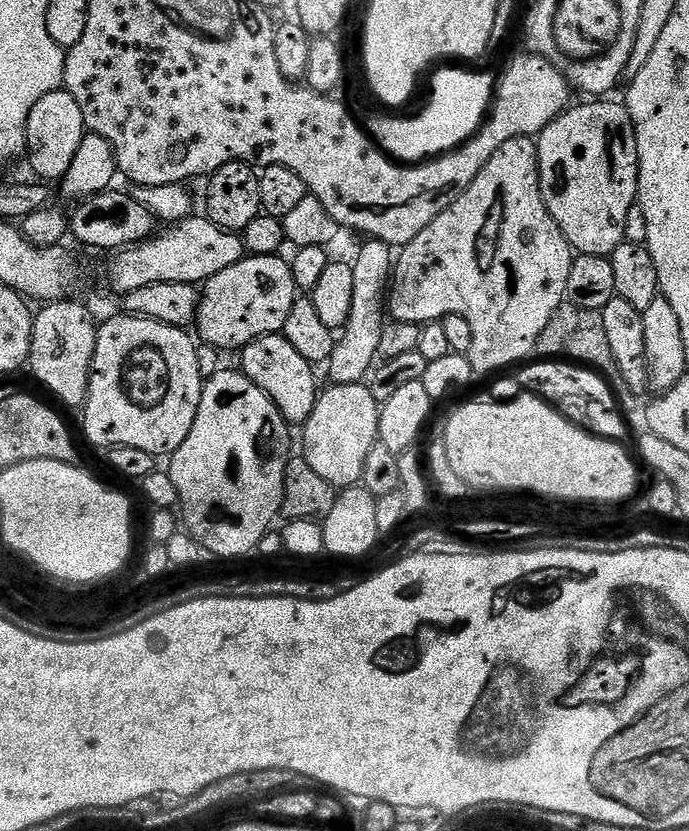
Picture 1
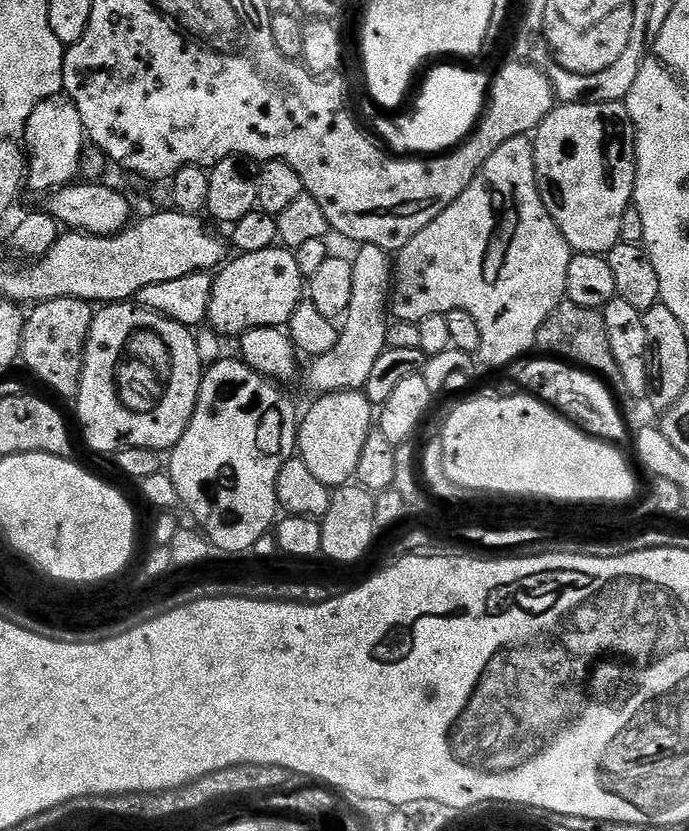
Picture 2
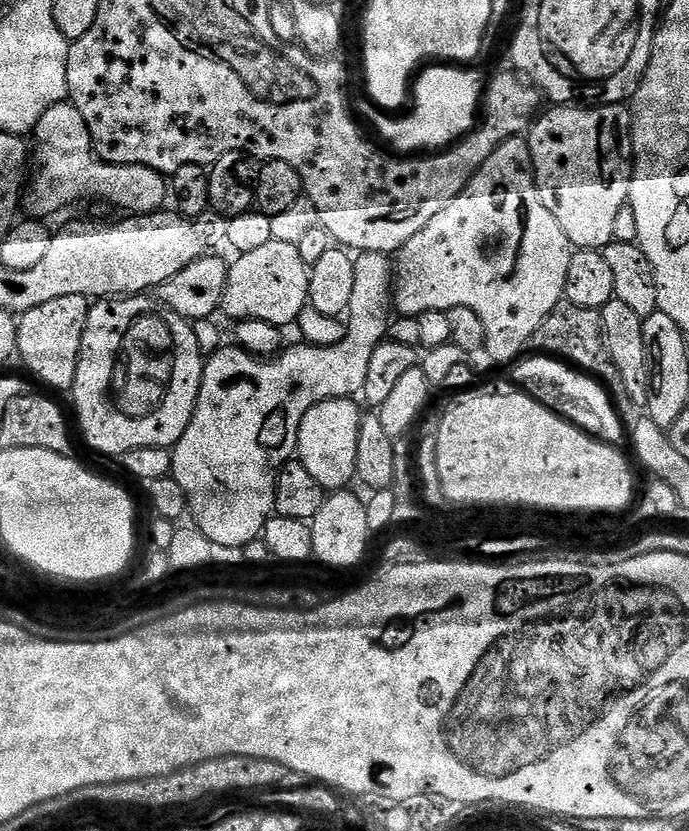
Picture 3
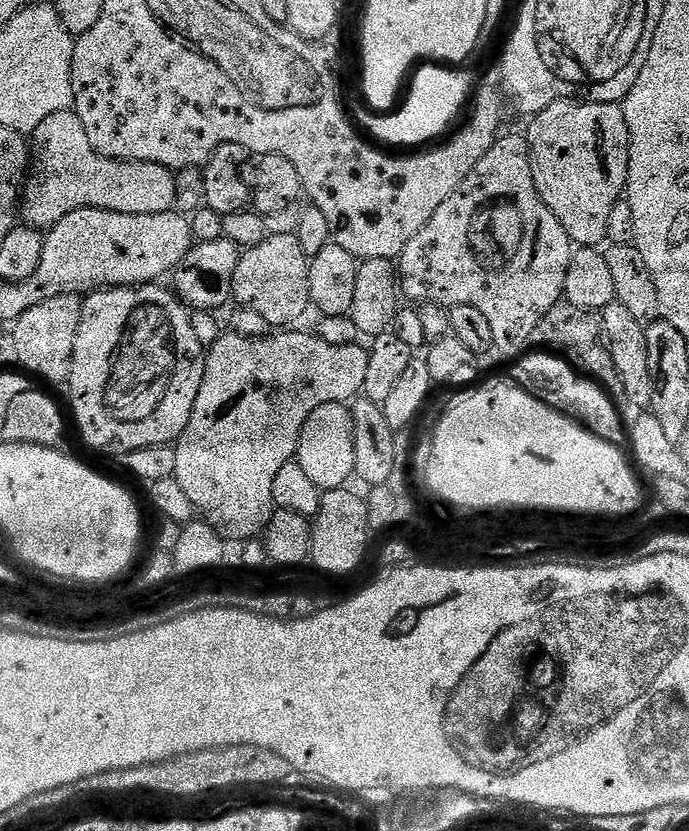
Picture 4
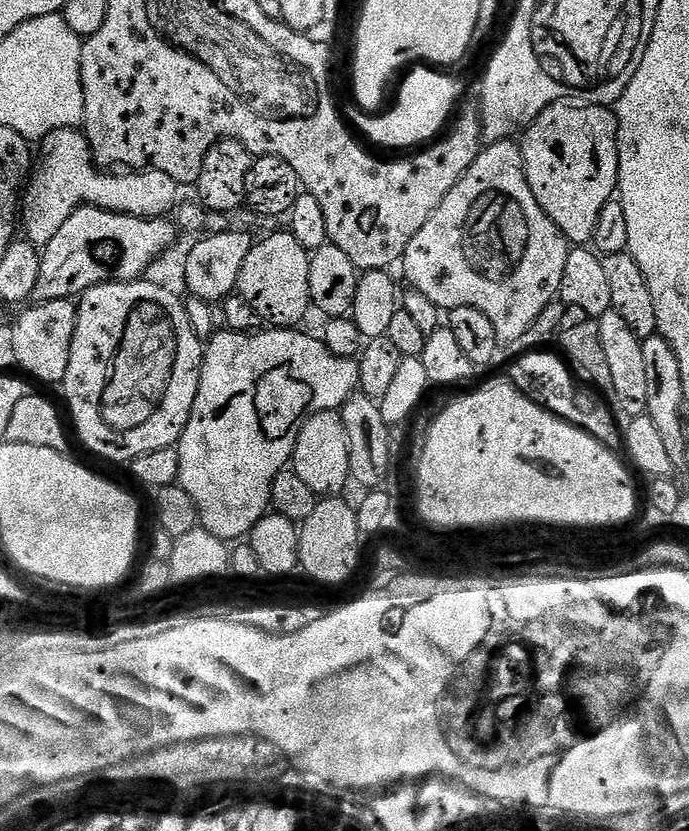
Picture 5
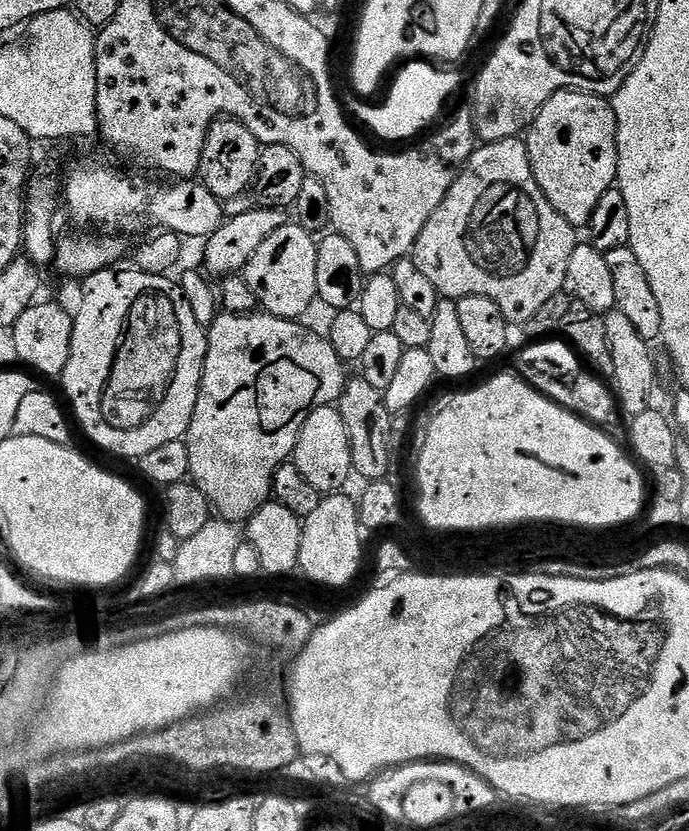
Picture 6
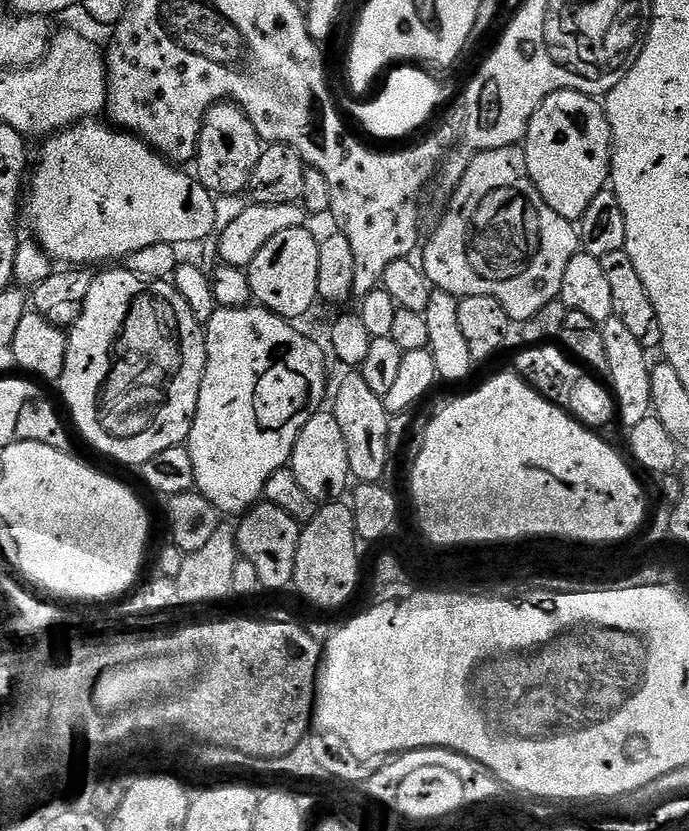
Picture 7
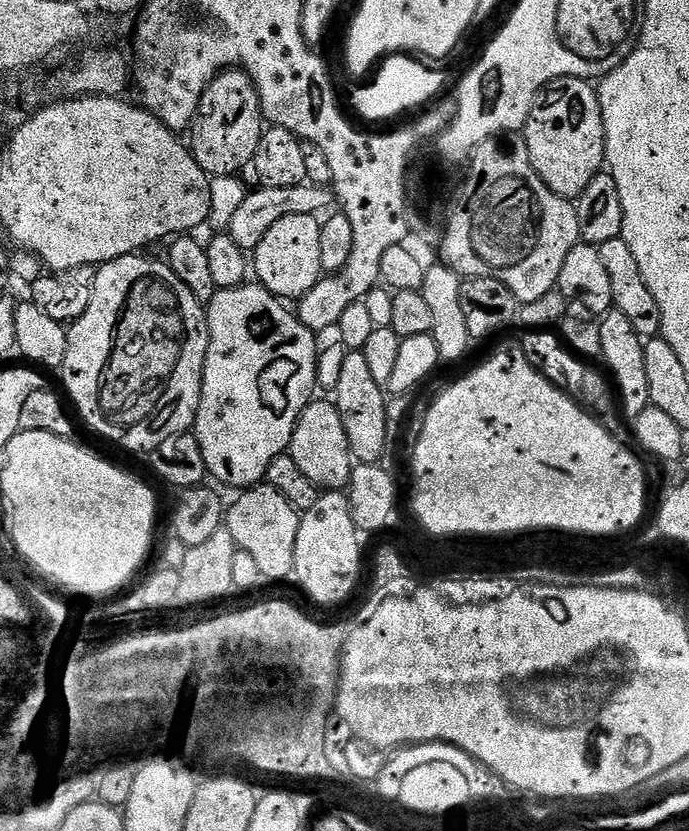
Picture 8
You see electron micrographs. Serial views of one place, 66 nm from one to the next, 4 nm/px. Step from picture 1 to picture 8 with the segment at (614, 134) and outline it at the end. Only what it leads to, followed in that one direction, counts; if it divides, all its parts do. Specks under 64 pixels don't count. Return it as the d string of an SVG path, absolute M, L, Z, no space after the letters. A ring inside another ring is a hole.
M573 80L547 93L548 101L537 103L532 109L532 117L523 129L522 137L528 143L527 163L536 171L536 179L545 184L556 196L579 198L590 186L595 176L601 175L605 167L604 159L604 123L602 122L602 106L597 89L583 80Z

